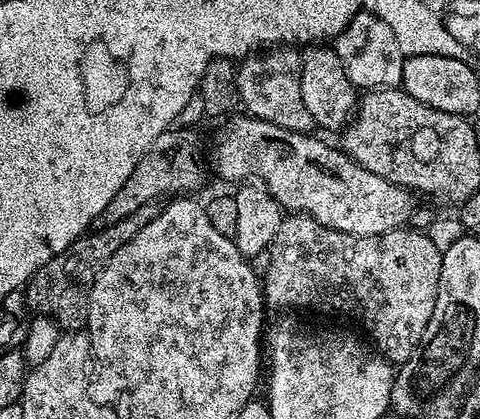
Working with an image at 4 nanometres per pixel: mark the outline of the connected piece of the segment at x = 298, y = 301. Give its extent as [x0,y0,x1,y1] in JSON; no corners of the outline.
[264,215,442,363]

